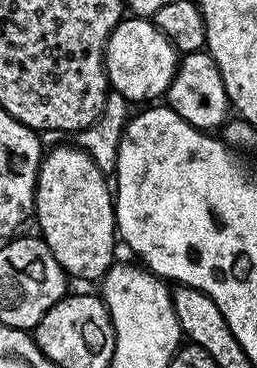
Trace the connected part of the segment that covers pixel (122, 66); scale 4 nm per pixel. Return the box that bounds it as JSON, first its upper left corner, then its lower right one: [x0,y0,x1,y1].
[105,16,177,104]

